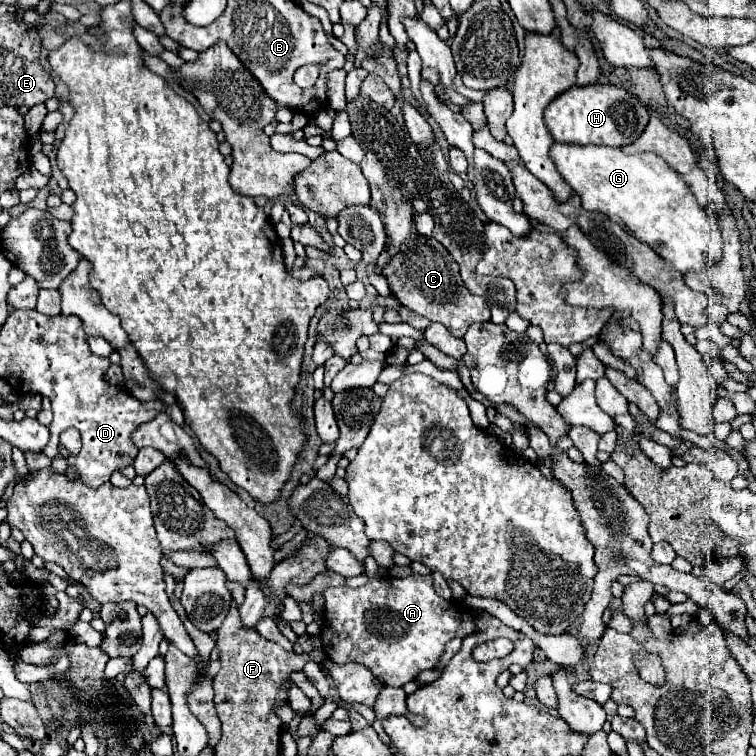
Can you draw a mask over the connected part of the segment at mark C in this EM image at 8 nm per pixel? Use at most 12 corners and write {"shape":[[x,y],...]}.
{"shape":[[414,231],[384,267],[400,305],[462,339],[490,321],[458,263]]}

